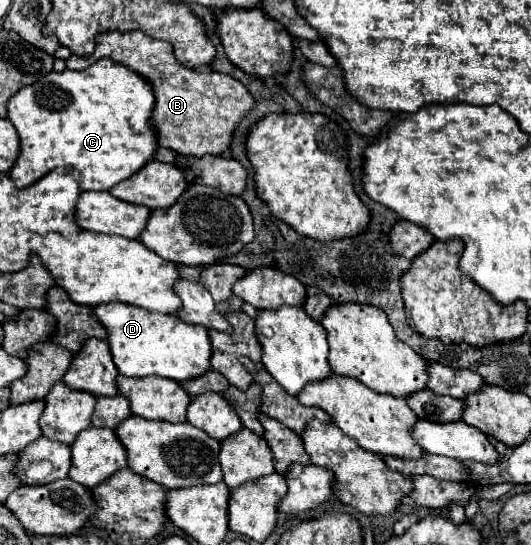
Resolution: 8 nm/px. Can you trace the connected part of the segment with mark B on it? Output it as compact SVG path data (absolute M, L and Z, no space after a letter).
M139 31L101 33L101 35L97 35L97 47L95 47L93 55L89 55L89 57L71 55L65 63L67 63L69 69L81 71L83 67L91 67L95 61L99 61L103 57L109 57L117 63L123 63L123 65L135 69L147 81L151 81L153 91L155 91L155 109L153 109L151 121L155 123L155 129L157 129L157 135L159 135L159 145L169 147L169 149L177 151L179 155L199 155L199 157L203 157L203 155L223 155L223 153L227 153L229 147L231 147L233 133L235 133L237 125L255 107L255 99L251 97L251 93L247 91L247 87L241 81L233 79L231 75L215 73L215 71L213 73L197 73L197 71L181 65L179 61L175 61L175 53L173 53L171 43L147 37L145 33L139 33Z

